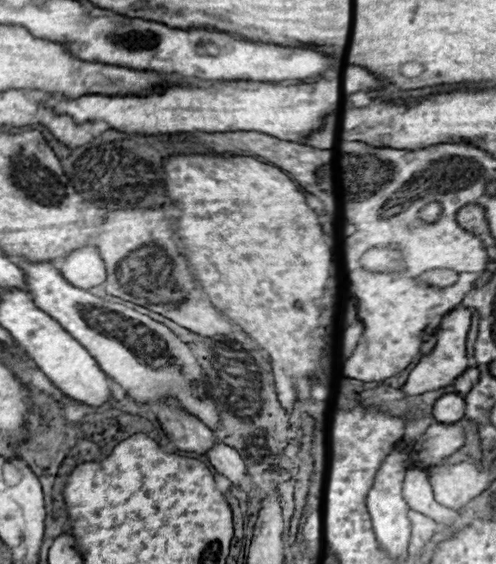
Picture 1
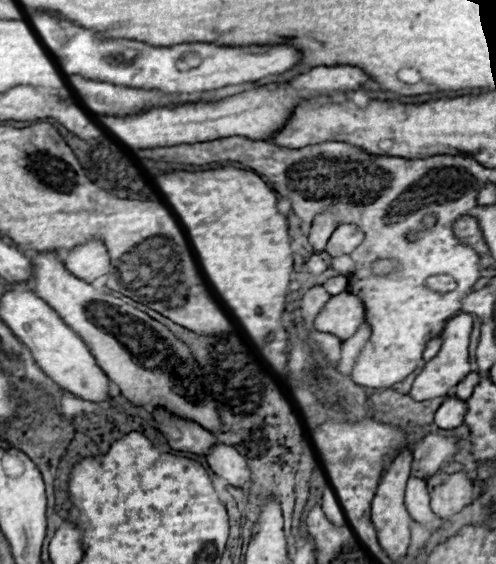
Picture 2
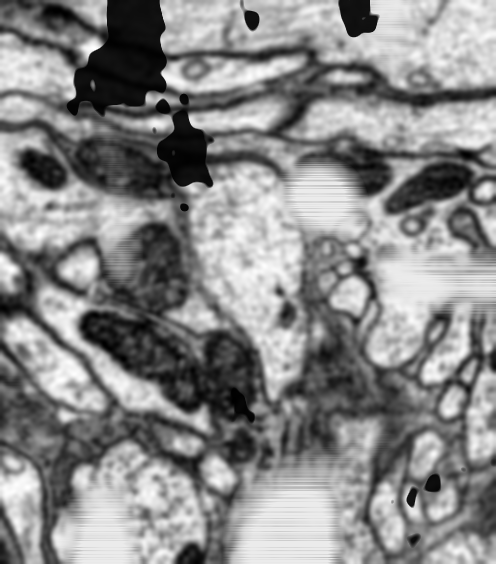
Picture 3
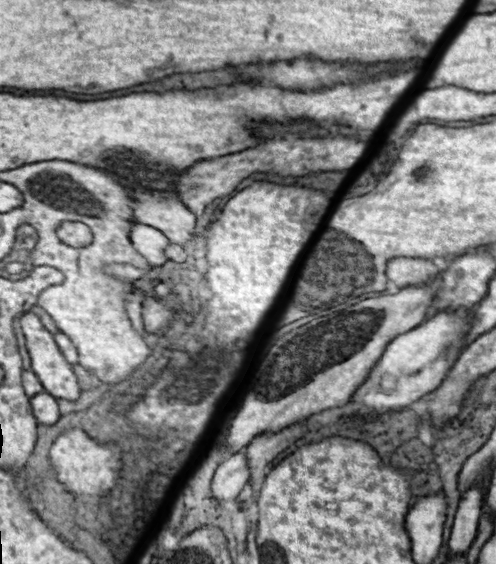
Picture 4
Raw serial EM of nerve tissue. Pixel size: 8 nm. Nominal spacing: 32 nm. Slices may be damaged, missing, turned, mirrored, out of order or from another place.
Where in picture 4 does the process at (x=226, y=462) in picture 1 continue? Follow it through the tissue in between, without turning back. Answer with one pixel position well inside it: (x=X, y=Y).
(x=230, y=477)

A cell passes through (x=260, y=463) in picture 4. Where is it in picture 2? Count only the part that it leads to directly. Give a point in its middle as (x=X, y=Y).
(x=183, y=436)

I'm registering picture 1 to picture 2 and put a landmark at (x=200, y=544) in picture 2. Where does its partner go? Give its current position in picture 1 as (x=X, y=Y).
(x=205, y=545)

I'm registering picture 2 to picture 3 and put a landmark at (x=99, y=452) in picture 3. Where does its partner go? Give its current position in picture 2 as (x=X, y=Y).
(x=105, y=450)

